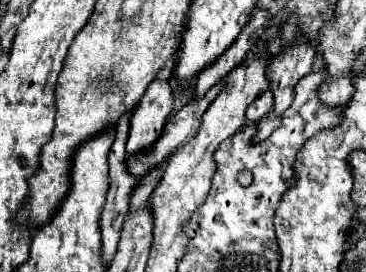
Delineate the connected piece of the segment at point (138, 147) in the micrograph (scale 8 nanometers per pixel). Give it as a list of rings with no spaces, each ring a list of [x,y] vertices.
[[[153,81],[131,115],[127,153],[145,153],[161,137],[167,117],[173,111],[173,89],[169,81]]]

